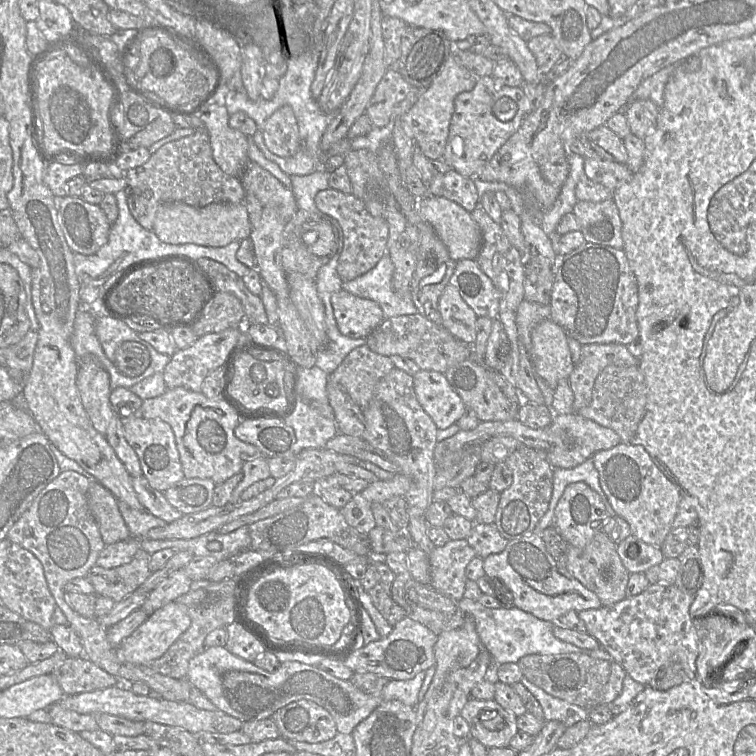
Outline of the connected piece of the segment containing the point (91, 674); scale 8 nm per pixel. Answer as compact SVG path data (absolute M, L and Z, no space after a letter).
M85 656L66 658L51 674L65 696L107 688L118 683L118 678Z

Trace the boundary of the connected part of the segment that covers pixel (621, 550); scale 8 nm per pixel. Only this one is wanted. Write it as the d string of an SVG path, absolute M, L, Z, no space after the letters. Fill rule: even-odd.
M632 534L617 544L617 553L630 574L645 573L665 558L661 548L647 544Z

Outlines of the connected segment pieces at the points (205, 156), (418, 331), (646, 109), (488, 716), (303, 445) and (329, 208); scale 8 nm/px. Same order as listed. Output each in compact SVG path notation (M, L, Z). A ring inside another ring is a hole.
M205 127L164 144L144 164L127 170L125 178L128 208L135 220L149 231L153 231L155 216L162 204L181 202L192 207L204 207L211 203L241 203L246 194L240 177L224 173L214 161Z
M419 313L385 318L366 337L366 345L377 354L388 357L399 355L413 360L421 370L437 371L443 374L450 367L473 358L473 346L458 340L446 328Z
M651 100L630 101L623 109L632 134L644 141L655 128L659 108Z
M470 698L460 715L466 720L470 736L476 738L487 749L509 746L511 738L517 733L517 716L493 700Z
M298 400L295 410L285 421L294 430L295 456L304 449L324 449L326 443L340 433L333 408L330 407L330 410L334 419L323 416L321 410Z
M328 188L319 191L315 197L317 208L335 218L343 231L343 249L340 254L337 272L342 282L351 281L371 270L384 254L389 236L389 225L382 216L372 216L362 200L353 194Z

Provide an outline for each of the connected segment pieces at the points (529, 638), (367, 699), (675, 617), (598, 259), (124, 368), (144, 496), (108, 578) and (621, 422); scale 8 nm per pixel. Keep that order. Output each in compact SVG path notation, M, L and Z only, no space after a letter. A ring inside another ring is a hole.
M467 598L459 600L458 606L467 619L474 623L479 638L490 653L495 666L517 663L521 658L531 654L557 655L587 652L587 650L556 638L553 634L553 623L543 621L519 608L500 607L492 609L483 606L478 600Z
M223 646L204 648L190 660L187 673L187 680L220 711L242 722L269 718L287 704L305 699L326 709L332 715L337 731L343 734L351 734L383 701L398 700L407 706L416 707L424 678L425 672L420 672L410 680L389 680L379 694L367 694L349 680L339 679L313 665L284 661L277 670L268 672L254 662L232 654Z
M650 584L636 596L625 597L611 606L580 611L578 616L584 622L587 633L599 642L600 647L612 657L613 661L619 663L632 679L645 687L666 691L697 678L699 639L703 642L703 635L709 637L709 623L704 619L725 617L717 613L714 616L708 614L693 619L689 611L693 601L694 595L683 592L674 584Z
M586 241L570 253L557 256L556 269L550 301L550 319L561 326L568 336L576 339L581 345L615 343L626 346L638 340L638 286L623 249Z
M125 341L117 347L113 364L122 374L136 377L148 368L150 362L150 353L142 343Z
M144 475L132 478L132 484L144 509L167 524L183 516L165 498L164 494L152 488Z
M140 548L131 562L110 569L94 565L85 578L93 585L96 595L109 597L117 603L133 593L150 576L150 557Z
M610 365L596 378L591 402L576 413L613 430L621 438L621 443L631 444L645 415L646 401L646 384L640 368Z

